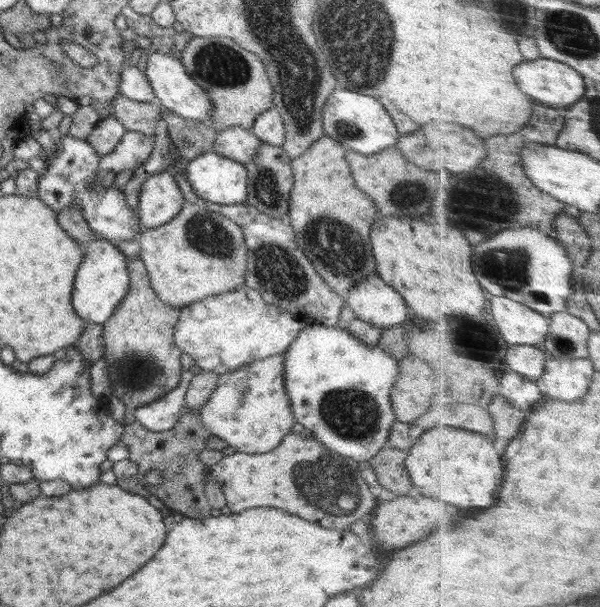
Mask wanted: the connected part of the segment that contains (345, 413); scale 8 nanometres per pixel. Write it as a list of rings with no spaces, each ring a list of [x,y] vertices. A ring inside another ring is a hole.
[[[307,325],[297,334],[297,337],[290,343],[287,352],[285,353],[283,373],[285,376],[285,389],[292,404],[292,412],[296,423],[302,424],[303,428],[308,428],[312,432],[313,437],[321,442],[326,448],[334,452],[344,455],[345,457],[357,460],[361,465],[368,464],[368,461],[378,454],[380,449],[386,448],[389,432],[393,422],[396,421],[396,415],[391,405],[390,393],[396,380],[398,380],[399,362],[396,361],[388,353],[382,351],[377,345],[364,344],[355,336],[352,336],[347,329],[341,329],[338,326],[322,326],[322,325]]]

